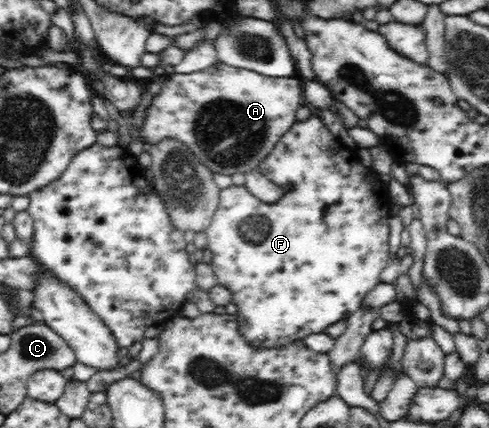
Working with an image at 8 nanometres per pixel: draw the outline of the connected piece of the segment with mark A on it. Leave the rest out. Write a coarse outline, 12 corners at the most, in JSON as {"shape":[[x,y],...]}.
{"shape":[[217,62],[161,78],[132,138],[211,171],[259,168],[296,124],[298,75]]}

